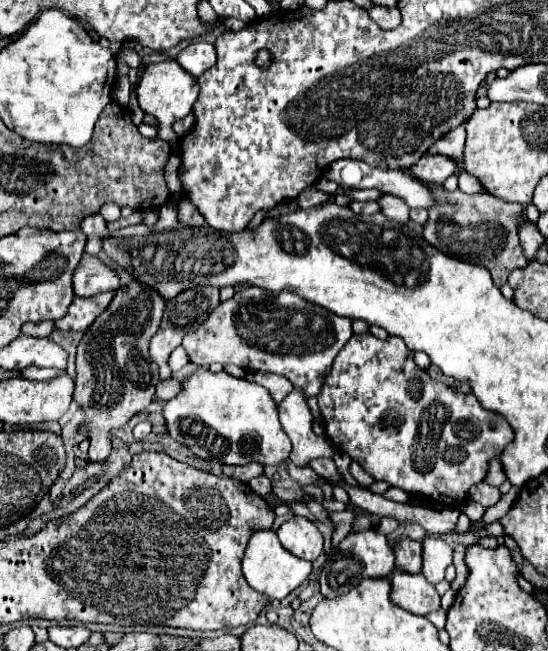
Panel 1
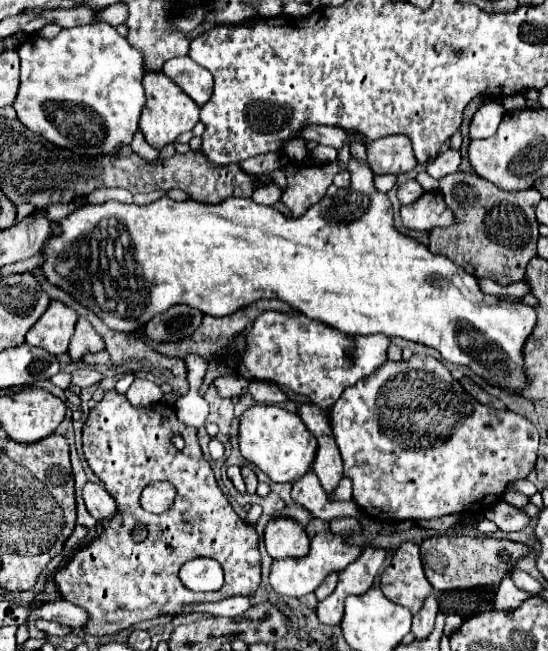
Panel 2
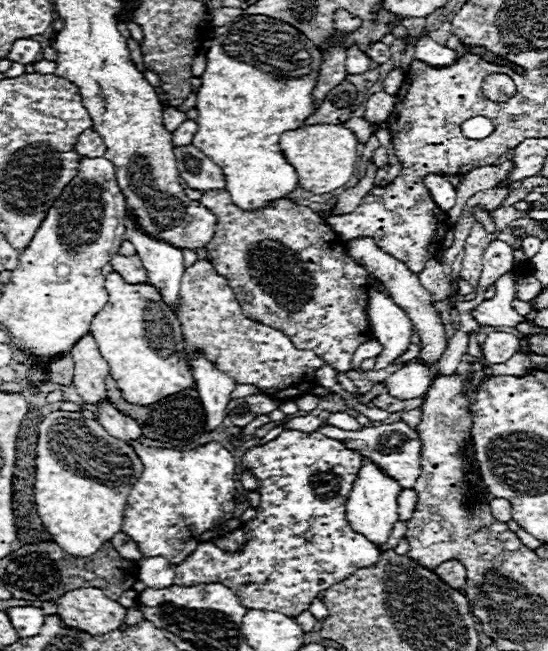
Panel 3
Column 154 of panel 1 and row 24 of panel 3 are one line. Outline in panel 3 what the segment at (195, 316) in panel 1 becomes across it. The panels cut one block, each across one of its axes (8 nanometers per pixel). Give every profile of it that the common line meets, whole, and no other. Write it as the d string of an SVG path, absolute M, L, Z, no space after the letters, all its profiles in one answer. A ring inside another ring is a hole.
M344 10L334 12L334 28L336 28L338 38L356 32L356 28L360 28L360 24L362 24L362 20L358 16L352 16L350 12L344 12Z

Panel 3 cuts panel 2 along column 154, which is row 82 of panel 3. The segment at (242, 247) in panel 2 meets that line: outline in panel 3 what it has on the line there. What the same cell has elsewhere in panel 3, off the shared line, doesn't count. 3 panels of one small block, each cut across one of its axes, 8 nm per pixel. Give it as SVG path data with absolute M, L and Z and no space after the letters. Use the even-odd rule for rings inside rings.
M242 14L234 24L212 28L212 36L214 44L206 54L206 70L200 76L198 132L192 144L224 170L232 202L242 210L258 210L272 200L286 198L298 186L296 170L284 160L278 138L286 130L300 128L314 112L312 90L320 72L320 50L300 30L266 16Z

